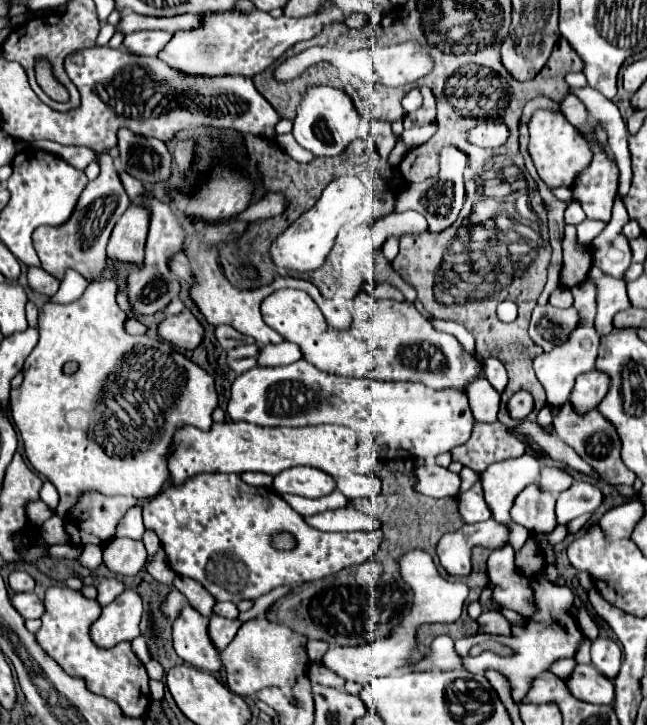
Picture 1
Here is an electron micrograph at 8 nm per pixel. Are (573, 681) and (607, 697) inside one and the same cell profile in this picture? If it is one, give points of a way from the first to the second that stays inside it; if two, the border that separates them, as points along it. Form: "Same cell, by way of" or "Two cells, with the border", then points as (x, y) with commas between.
Same cell, by way of (601, 692)

